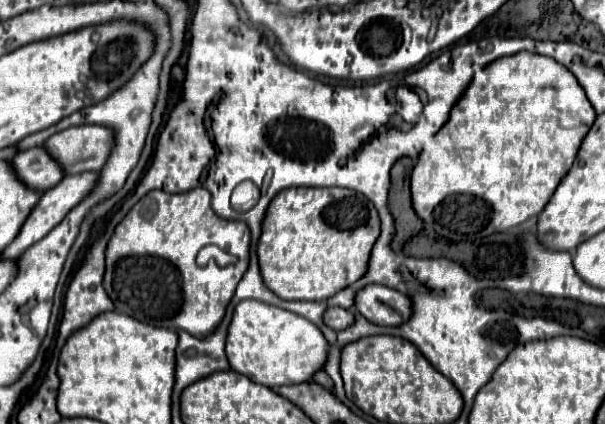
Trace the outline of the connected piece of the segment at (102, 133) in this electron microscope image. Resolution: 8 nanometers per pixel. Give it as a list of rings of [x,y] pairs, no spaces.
[[[71,126],[43,144],[65,168],[65,174],[101,170],[115,146],[107,126]]]

